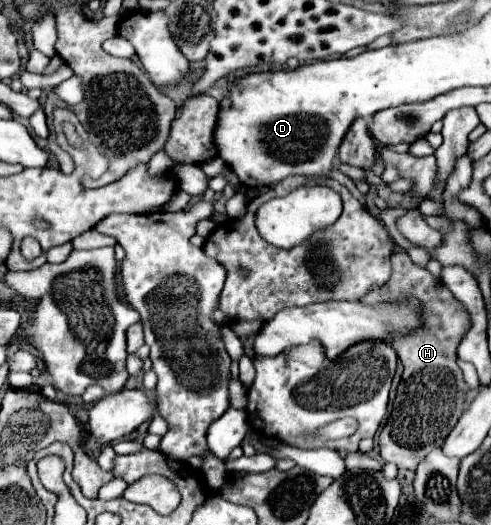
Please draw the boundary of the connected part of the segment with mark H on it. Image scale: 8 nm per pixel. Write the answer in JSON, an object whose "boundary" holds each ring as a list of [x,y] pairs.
{"boundary":[[[392,252],[390,280],[380,288],[370,290],[362,300],[376,304],[382,300],[402,300],[408,296],[416,296],[422,302],[426,328],[410,336],[396,336],[392,340],[392,348],[404,364],[404,374],[402,382],[398,384],[392,414],[382,428],[378,442],[384,462],[414,470],[418,460],[424,460],[426,454],[444,444],[446,436],[462,416],[468,386],[462,378],[462,370],[458,368],[456,348],[470,328],[470,314],[438,278],[434,278],[426,268],[416,266],[406,252]]]}

